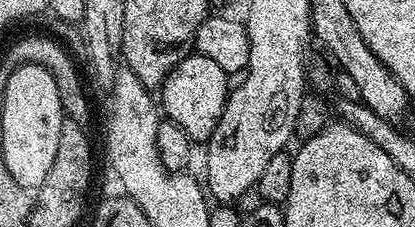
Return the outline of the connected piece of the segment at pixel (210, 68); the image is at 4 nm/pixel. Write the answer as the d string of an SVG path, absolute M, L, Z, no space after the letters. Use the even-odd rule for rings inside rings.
M199 54L185 55L178 62L178 66L170 70L170 74L158 89L158 104L163 115L182 126L182 130L186 130L192 141L207 142L214 134L226 106L230 91L228 75L211 58Z

